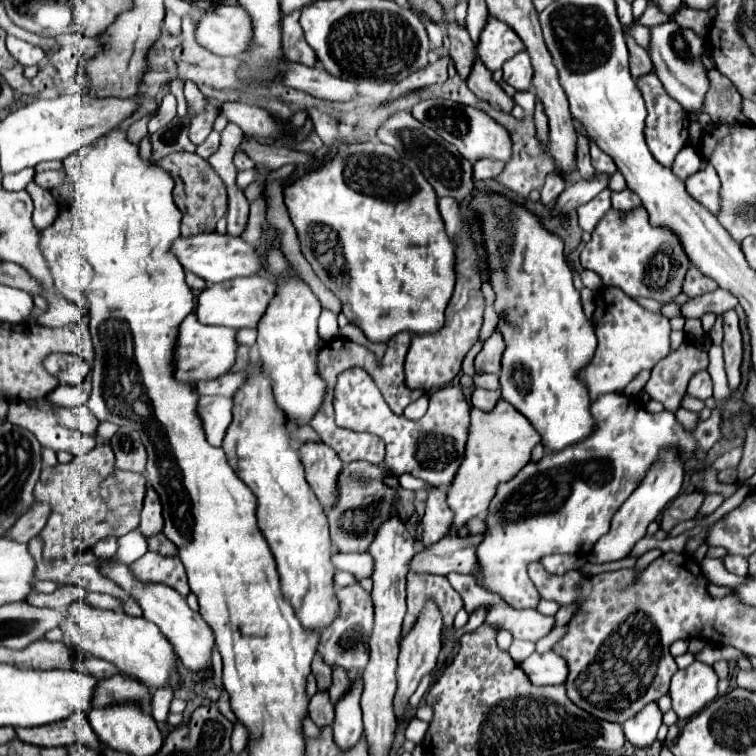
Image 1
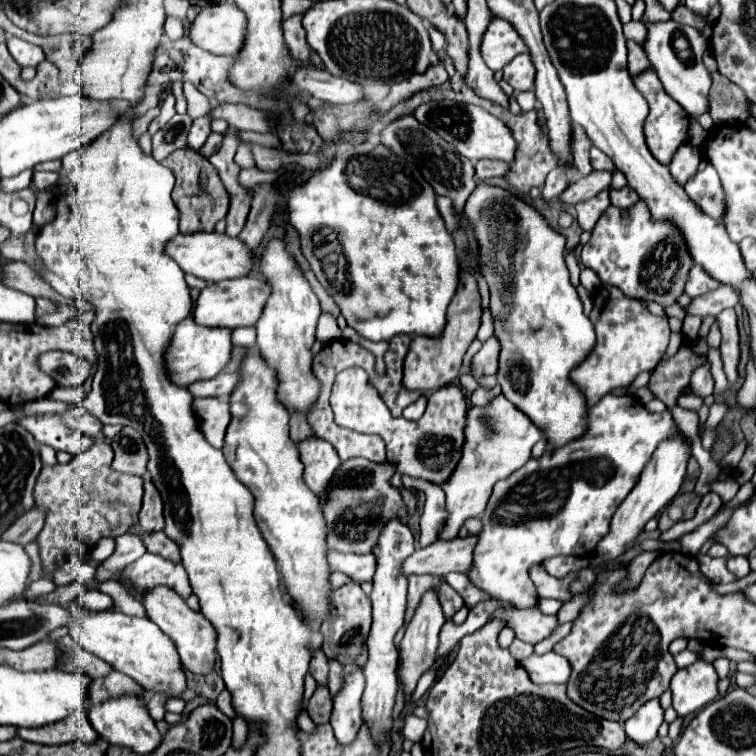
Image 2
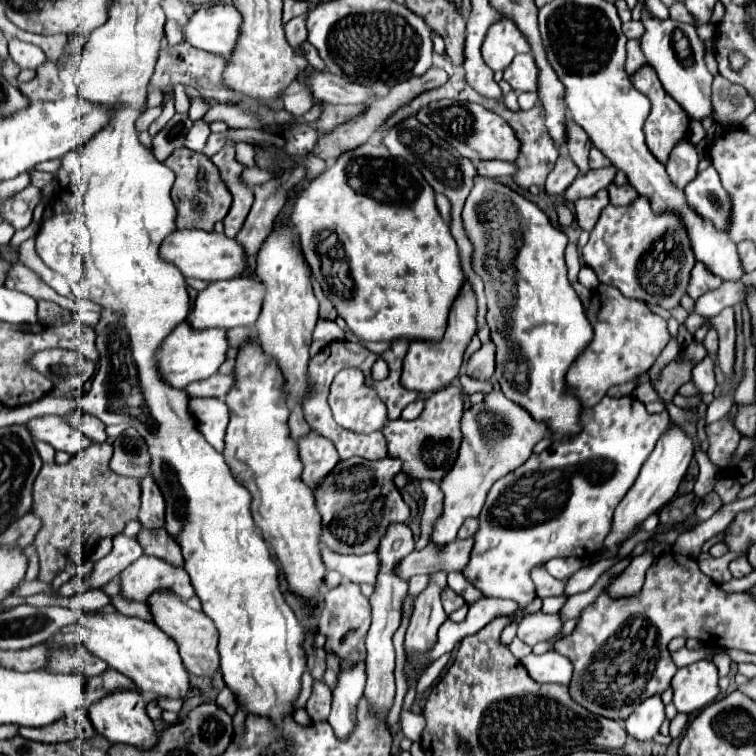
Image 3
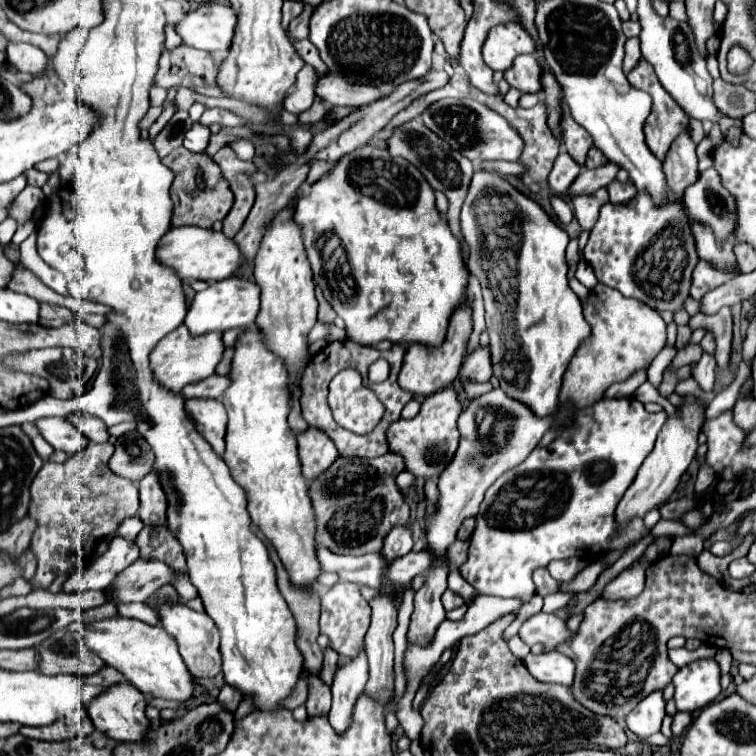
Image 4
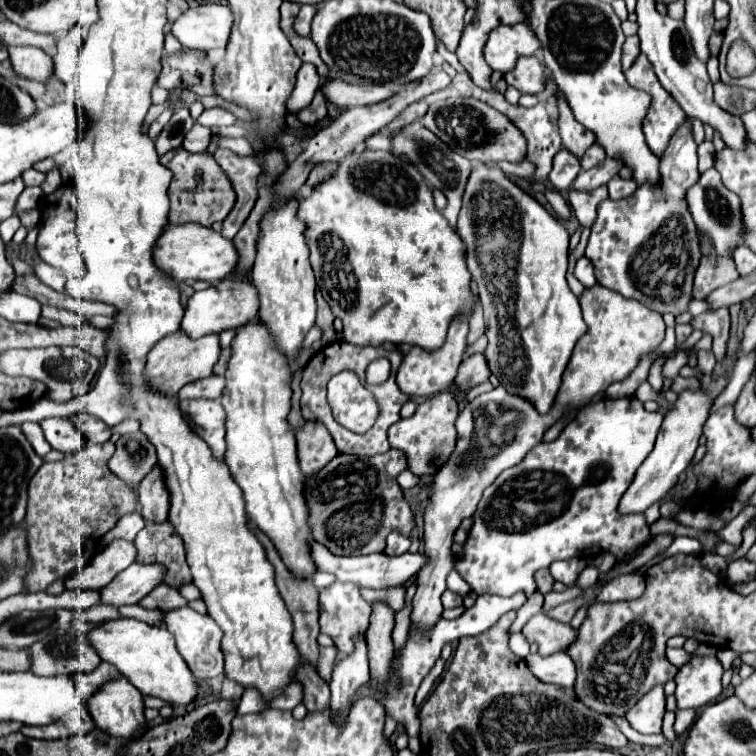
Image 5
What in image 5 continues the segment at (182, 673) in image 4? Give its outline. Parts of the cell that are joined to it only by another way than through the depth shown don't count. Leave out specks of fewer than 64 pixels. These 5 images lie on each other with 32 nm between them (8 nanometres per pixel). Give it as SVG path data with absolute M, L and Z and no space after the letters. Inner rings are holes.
M134 618L108 620L98 626L98 632L90 632L88 640L98 656L114 664L142 694L156 696L174 708L186 708L196 700L200 684L188 670L188 664L174 646L172 634L164 626L150 626Z

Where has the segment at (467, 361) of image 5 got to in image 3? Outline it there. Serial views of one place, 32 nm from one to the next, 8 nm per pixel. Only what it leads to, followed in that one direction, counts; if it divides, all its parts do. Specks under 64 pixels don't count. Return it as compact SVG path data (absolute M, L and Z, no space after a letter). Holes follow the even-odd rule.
M492 342L482 344L478 352L474 352L466 362L466 374L474 380L488 380L494 374L494 352Z

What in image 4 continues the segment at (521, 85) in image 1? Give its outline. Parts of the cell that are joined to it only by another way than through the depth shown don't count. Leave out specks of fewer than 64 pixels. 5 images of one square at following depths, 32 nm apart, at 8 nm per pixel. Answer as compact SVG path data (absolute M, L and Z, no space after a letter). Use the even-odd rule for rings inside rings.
M534 54L518 56L510 70L504 72L504 80L518 88L520 92L540 92L542 88L542 66L538 64L538 58Z

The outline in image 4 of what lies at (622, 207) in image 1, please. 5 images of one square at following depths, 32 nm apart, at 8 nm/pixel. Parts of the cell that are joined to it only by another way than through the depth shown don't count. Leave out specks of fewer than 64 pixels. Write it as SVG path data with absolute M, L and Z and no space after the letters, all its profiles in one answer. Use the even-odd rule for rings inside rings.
M614 178L612 184L608 184L608 192L610 192L610 200L614 204L618 204L618 202L624 202L624 200L630 200L638 190L636 190L636 186L630 180L628 182L618 182Z

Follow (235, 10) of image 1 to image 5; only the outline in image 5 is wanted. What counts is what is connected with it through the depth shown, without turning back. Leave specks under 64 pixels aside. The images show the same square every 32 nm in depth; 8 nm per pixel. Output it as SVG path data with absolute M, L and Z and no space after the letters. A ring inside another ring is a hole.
M200 4L182 12L168 32L190 50L206 52L211 62L224 57L232 28L232 12L226 4Z

